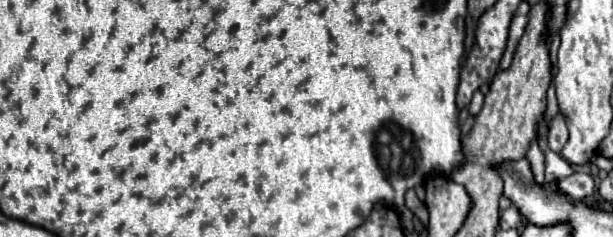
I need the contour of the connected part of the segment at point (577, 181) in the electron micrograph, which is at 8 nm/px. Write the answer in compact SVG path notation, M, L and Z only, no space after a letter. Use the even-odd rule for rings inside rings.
M574 172L572 176L558 180L558 186L560 186L560 190L564 190L564 194L568 194L570 198L576 198L576 200L584 200L584 198L592 196L596 190L594 178L586 172Z

